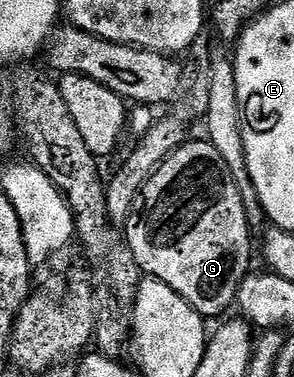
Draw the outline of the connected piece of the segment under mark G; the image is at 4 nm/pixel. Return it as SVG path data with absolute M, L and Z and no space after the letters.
M201 140L201 142L192 141L185 141L183 146L178 147L154 172L154 176L150 176L150 180L140 190L140 194L134 200L134 208L130 212L126 223L126 241L134 260L138 264L141 275L156 278L162 284L174 288L174 292L178 292L178 296L182 296L182 300L186 300L186 304L194 307L200 313L201 318L211 320L211 318L218 317L228 305L231 307L235 303L238 288L242 284L242 280L248 277L250 273L248 265L252 262L253 231L248 225L246 208L242 204L242 196L238 192L238 184L234 184L234 180L226 168L222 156L218 156L218 152L212 147L211 142L207 140Z

